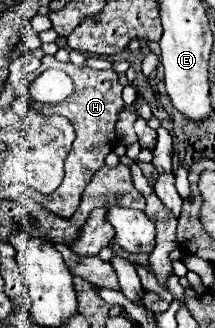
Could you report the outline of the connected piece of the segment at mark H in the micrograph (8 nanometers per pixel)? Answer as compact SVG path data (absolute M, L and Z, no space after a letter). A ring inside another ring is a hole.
M44 56L40 68L36 72L32 72L30 76L26 76L26 78L38 78L48 68L64 70L74 80L74 94L68 96L66 100L58 102L56 106L36 106L36 108L42 114L58 112L58 114L66 116L72 122L74 130L76 130L76 138L74 138L74 144L72 144L72 152L66 158L66 174L64 174L62 184L48 196L44 196L40 192L32 192L30 198L36 200L38 204L42 204L52 214L58 214L62 218L70 218L74 214L74 210L78 208L78 204L80 204L80 196L82 196L86 184L90 182L94 172L104 166L104 158L110 154L112 144L116 144L114 126L118 122L118 114L124 108L122 86L118 82L118 74L114 70L80 68L80 66L74 66L72 62L58 62L54 56Z

